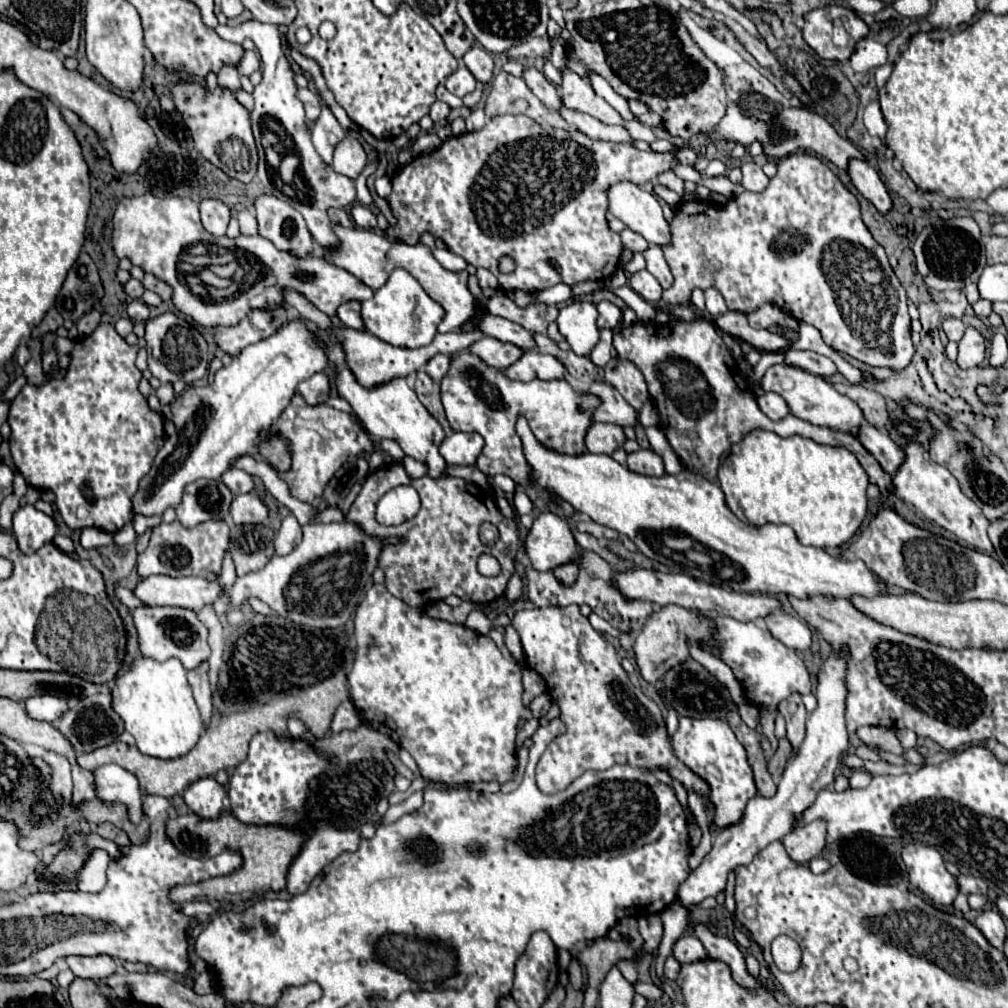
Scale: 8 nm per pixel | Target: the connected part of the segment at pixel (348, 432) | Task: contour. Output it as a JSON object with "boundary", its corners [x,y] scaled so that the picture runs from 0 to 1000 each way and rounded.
{"boundary":[[[297,389],[289,395],[289,399],[279,409],[279,413],[271,419],[267,429],[287,438],[289,464],[283,468],[275,466],[277,474],[285,478],[289,492],[307,500],[320,490],[322,482],[326,480],[326,476],[332,472],[332,468],[338,464],[340,458],[358,452],[362,448],[370,448],[368,433],[362,429],[362,425],[350,411],[332,407],[322,401],[307,403]]]}

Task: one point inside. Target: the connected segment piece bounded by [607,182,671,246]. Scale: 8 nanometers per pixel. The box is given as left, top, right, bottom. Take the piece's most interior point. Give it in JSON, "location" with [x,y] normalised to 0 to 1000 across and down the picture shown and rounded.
{"location":[635,208]}

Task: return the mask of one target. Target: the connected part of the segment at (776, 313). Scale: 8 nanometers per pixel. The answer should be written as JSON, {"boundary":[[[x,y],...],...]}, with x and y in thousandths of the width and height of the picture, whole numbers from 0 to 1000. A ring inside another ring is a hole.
{"boundary":[[[761,302],[755,304],[753,308],[741,312],[741,317],[747,325],[765,325],[765,323],[773,323],[773,325],[781,325],[787,329],[793,329],[793,317],[789,317],[785,312],[779,312],[777,308],[773,308],[773,304],[769,302]]]}

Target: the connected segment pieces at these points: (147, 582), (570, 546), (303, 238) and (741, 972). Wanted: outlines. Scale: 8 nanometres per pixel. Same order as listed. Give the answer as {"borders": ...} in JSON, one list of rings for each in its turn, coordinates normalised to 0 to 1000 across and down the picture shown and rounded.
{"borders":[[[[146,571],[132,583],[132,589],[146,601],[180,601],[189,605],[211,599],[217,587],[219,583],[215,577],[170,571]]],[[[539,508],[521,534],[521,548],[527,554],[529,563],[541,567],[570,556],[572,538],[561,516],[549,508]]],[[[261,192],[253,198],[257,232],[269,238],[277,248],[293,250],[295,254],[307,254],[311,248],[309,230],[303,224],[301,214],[287,202],[269,192]]],[[[695,917],[689,921],[689,929],[697,935],[703,950],[719,954],[723,958],[723,962],[725,962],[725,966],[733,978],[737,978],[743,984],[749,984],[755,978],[755,974],[743,966],[741,956],[739,956],[739,946],[733,942],[733,938],[729,935],[725,935],[719,929],[707,929]]]]}

